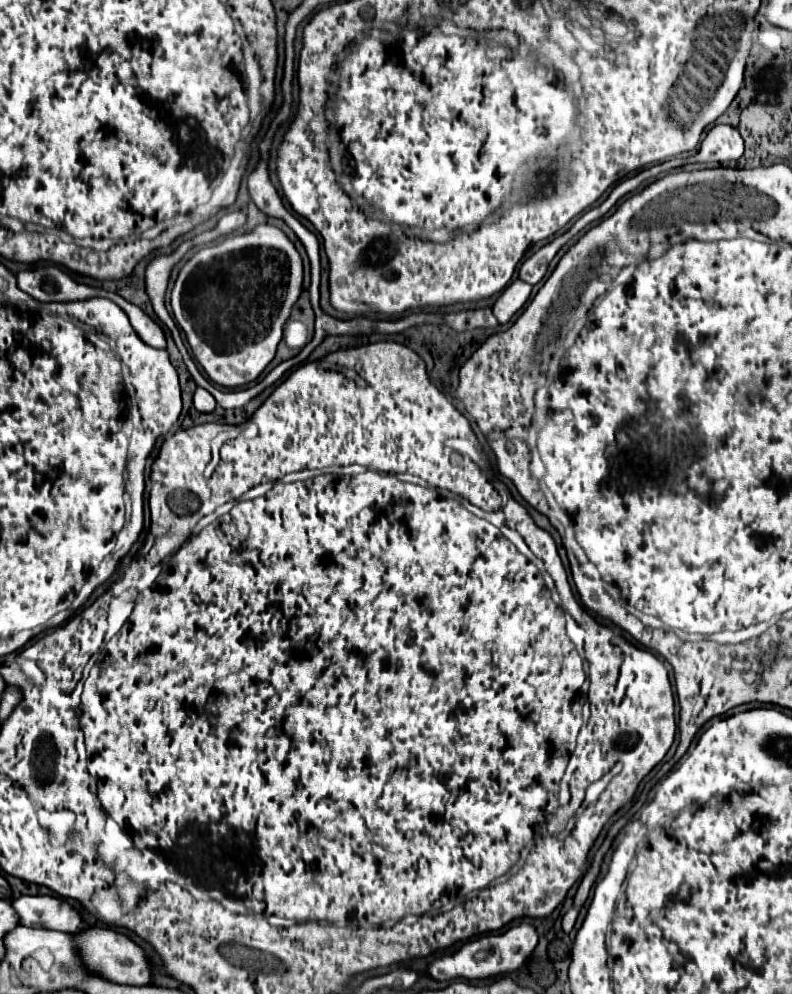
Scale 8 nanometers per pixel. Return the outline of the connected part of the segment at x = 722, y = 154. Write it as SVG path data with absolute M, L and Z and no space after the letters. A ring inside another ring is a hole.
M714 125L696 155L686 159L678 158L678 167L687 163L724 163L738 161L744 153L744 139L732 125Z

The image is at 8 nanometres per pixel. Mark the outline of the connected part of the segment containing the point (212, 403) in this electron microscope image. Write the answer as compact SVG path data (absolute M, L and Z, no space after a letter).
M196 389L196 393L194 393L194 407L198 409L198 411L202 411L202 413L210 413L210 411L214 411L214 407L216 407L216 399L206 391L206 389Z

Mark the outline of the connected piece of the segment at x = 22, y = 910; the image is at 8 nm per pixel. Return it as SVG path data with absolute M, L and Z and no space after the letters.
M24 895L24 897L14 899L12 907L18 915L18 921L26 927L54 929L54 931L64 931L64 933L86 929L86 923L82 921L80 913L58 897Z

